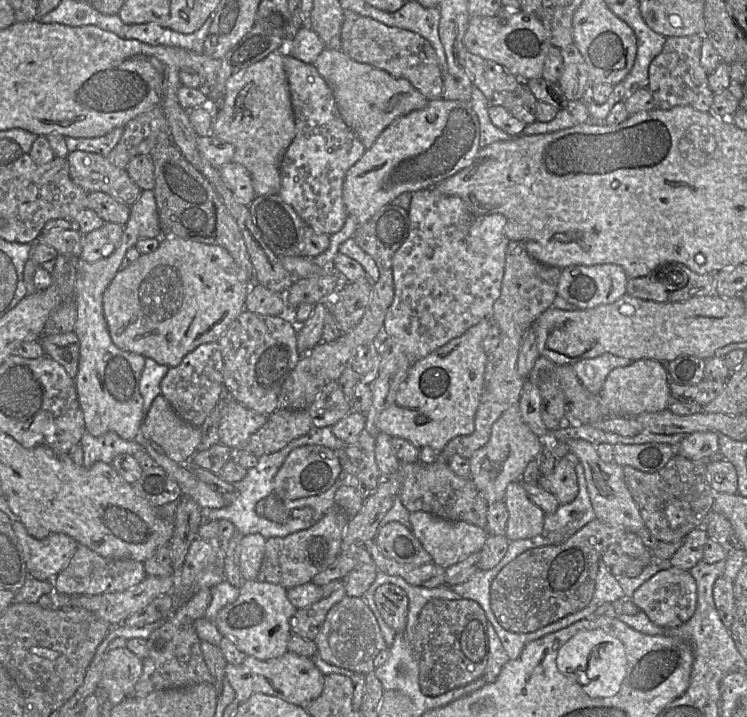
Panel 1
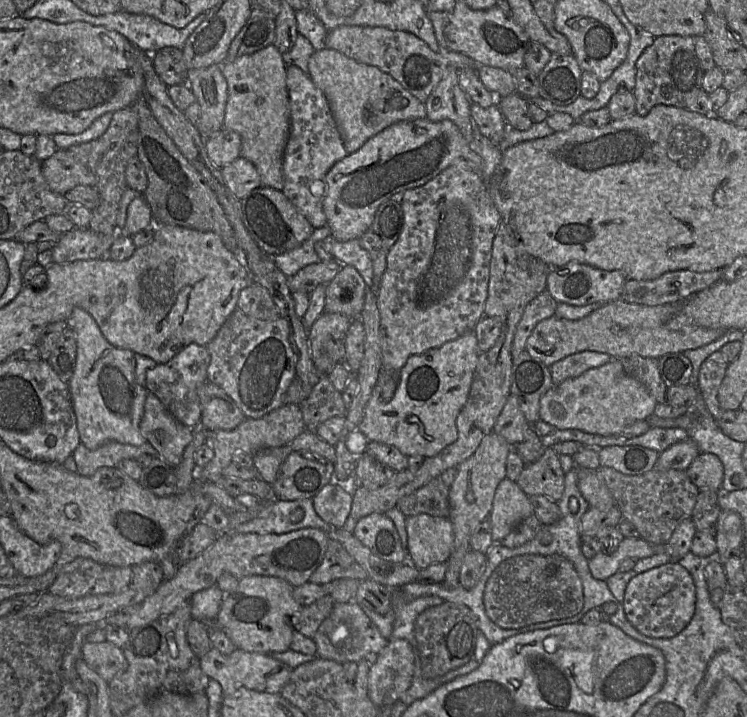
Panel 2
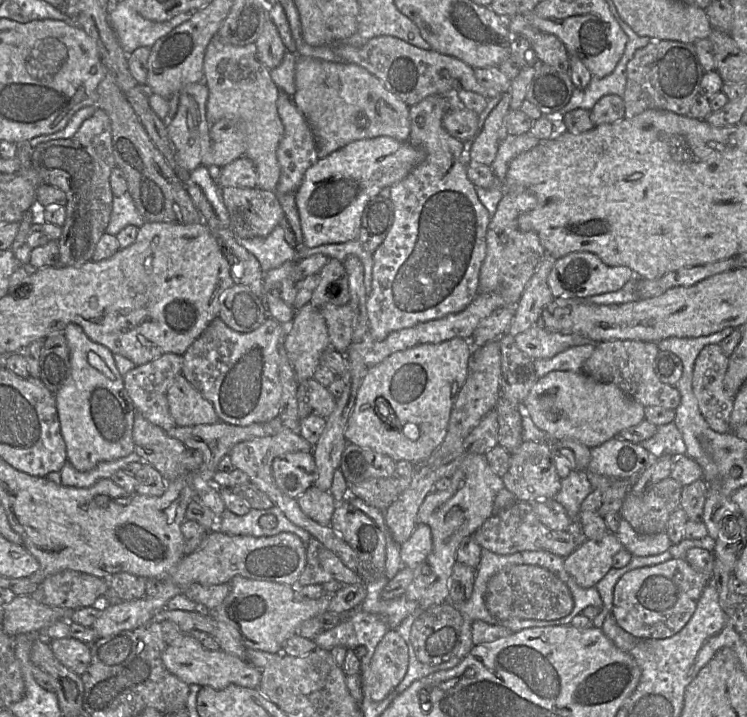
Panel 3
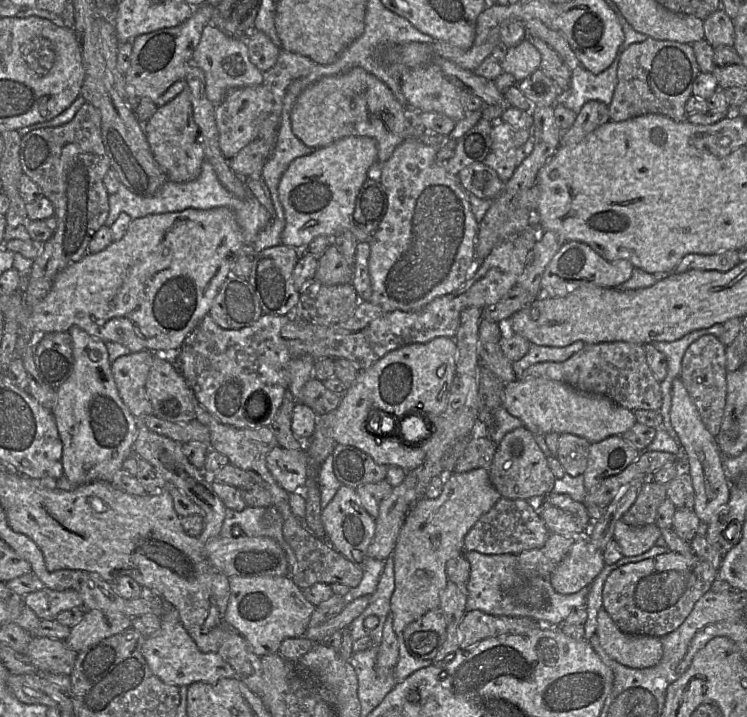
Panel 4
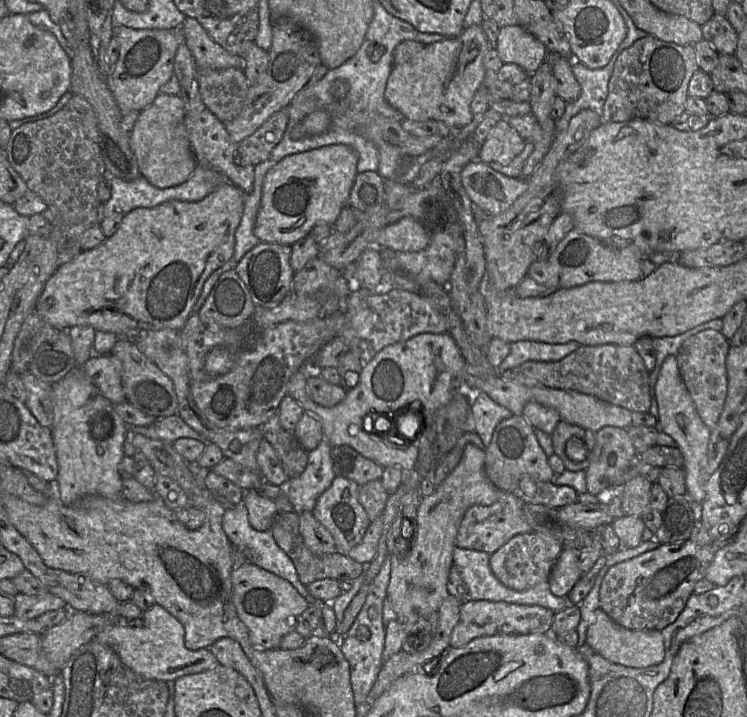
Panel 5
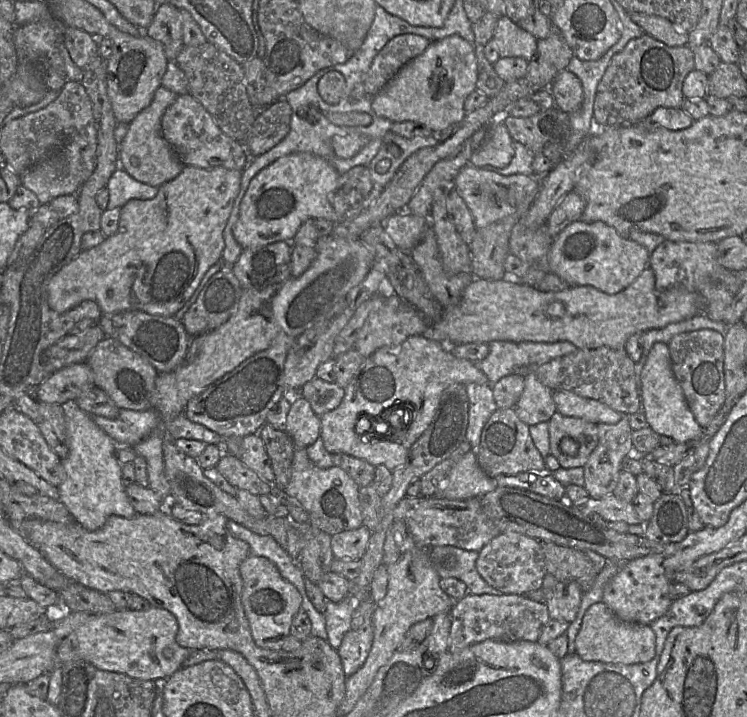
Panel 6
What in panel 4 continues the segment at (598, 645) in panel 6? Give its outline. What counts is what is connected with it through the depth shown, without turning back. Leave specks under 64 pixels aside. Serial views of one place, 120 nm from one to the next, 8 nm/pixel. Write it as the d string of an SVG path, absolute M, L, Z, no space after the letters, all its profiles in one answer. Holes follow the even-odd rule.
M603 608L597 614L596 635L607 655L630 668L653 667L663 656L661 637L626 634Z

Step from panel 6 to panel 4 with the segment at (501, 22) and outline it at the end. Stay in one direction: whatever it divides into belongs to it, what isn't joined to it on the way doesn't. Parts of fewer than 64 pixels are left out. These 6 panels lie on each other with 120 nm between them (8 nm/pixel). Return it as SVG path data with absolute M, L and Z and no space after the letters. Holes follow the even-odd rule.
M525 38L518 45L508 48L502 70L512 74L517 82L522 81L537 69L540 69L541 54L529 38Z

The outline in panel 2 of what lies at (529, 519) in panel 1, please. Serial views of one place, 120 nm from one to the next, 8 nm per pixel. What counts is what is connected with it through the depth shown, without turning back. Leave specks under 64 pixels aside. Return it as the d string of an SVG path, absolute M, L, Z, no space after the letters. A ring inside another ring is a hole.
M505 478L498 485L489 519L494 542L500 542L521 521L534 514L530 498L516 481Z

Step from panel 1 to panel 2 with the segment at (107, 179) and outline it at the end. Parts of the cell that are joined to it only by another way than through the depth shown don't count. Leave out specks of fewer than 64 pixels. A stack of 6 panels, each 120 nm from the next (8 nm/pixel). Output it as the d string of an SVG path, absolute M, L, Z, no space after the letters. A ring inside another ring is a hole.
M59 149L42 162L42 174L51 191L64 195L76 186L97 184L96 175L83 164L77 162L66 149Z

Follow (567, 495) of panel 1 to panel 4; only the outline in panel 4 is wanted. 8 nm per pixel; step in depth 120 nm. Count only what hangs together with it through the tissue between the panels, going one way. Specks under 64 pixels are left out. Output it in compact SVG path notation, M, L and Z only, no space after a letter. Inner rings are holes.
M525 426L507 433L497 444L491 466L488 469L493 486L502 497L539 502L554 489L556 476L547 457L537 444L535 435Z

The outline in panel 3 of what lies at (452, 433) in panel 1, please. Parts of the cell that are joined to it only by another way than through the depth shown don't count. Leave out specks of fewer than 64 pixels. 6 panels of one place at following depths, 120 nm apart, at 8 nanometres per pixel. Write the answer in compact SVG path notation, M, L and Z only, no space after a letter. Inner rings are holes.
M454 338L438 344L423 344L404 351L393 353L380 364L369 368L359 388L354 408L348 419L344 432L346 441L363 448L369 448L377 453L387 455L395 462L405 460L413 463L414 465L420 465L428 457L430 457L437 448L439 448L446 437L453 405L457 399L459 391L467 379L469 372L469 361L472 357L473 348L473 345L468 340Z

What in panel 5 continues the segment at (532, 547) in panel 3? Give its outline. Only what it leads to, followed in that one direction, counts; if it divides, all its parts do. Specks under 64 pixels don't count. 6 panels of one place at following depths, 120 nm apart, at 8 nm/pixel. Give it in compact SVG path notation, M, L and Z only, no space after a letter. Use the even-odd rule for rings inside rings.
M504 493L498 501L489 506L470 507L458 529L456 547L492 554L518 534L532 531L523 514L524 501L515 493Z

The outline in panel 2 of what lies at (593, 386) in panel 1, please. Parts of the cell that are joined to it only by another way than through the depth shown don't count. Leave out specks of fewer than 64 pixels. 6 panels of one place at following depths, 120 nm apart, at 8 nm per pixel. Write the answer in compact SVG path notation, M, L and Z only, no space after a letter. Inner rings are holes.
M583 351L565 357L549 366L554 386L569 378L575 378L589 369L601 367L614 360L607 353Z

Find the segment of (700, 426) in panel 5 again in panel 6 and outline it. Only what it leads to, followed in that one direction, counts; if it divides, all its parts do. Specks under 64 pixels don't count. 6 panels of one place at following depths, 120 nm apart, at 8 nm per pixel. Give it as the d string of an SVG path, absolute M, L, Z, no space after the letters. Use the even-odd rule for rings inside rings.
M655 343L649 352L641 374L641 400L648 426L659 435L668 436L675 443L702 437L703 428L695 420L682 388L672 372L668 345L665 343Z

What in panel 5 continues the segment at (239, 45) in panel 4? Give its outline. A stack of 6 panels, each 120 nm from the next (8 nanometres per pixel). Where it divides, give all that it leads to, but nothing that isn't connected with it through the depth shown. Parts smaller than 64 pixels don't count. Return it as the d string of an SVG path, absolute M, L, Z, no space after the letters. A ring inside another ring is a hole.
M186 17L181 27L185 37L185 43L199 68L225 69L235 67L244 70L245 58L228 53L212 40L207 31L197 20Z

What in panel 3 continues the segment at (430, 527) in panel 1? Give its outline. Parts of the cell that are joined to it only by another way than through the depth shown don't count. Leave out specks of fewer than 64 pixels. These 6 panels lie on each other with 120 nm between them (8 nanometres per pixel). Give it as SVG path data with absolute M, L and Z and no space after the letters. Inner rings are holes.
M417 523L411 536L400 545L403 567L417 567L432 550L432 534L428 525Z

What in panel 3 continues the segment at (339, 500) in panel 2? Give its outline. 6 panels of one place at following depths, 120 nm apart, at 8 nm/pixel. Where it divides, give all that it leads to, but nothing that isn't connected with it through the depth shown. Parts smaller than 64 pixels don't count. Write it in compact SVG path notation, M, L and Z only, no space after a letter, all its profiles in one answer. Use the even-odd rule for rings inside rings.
M315 486L310 487L297 498L301 511L312 520L330 526L337 502L330 491L322 491Z

